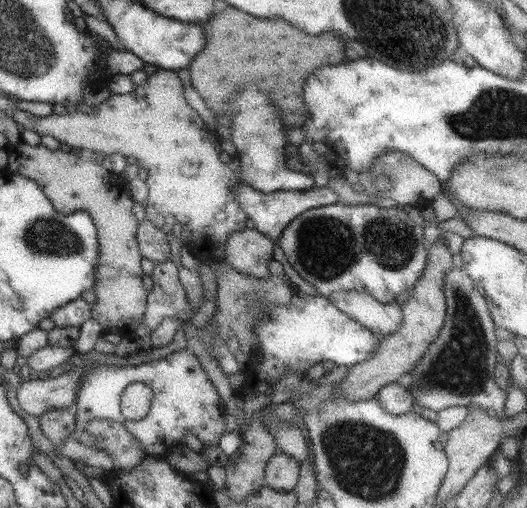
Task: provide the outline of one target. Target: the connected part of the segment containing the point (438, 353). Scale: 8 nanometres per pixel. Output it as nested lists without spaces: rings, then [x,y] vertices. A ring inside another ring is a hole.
[[[458,262],[447,271],[442,281],[444,281],[442,292],[445,296],[444,324],[438,331],[436,339],[426,347],[420,361],[407,372],[400,383],[403,383],[403,386],[412,394],[414,403],[420,404],[424,408],[430,408],[436,413],[448,406],[467,407],[469,404],[473,404],[482,409],[492,408],[496,412],[495,417],[504,419],[507,416],[503,412],[503,404],[508,391],[500,390],[494,382],[494,369],[499,359],[496,350],[495,326],[488,312],[487,302],[479,290],[476,290],[472,280],[465,274]]]

